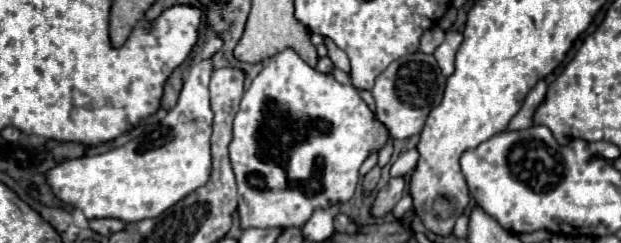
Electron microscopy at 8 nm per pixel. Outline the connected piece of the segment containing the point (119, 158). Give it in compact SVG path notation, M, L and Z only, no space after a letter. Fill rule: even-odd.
M213 36L201 54L201 62L193 64L183 82L175 108L171 108L145 134L125 146L103 154L87 154L75 160L65 160L47 172L47 182L55 196L83 210L91 218L119 218L123 222L139 222L161 216L167 208L207 184L211 176L211 122L209 104L209 56L221 48L221 40Z

